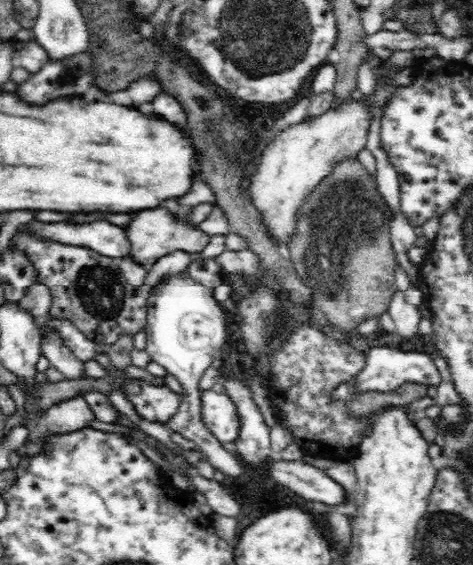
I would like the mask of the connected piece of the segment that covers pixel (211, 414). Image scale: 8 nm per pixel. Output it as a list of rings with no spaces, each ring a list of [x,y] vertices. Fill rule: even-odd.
[[[205,390],[201,395],[204,426],[222,443],[236,442],[240,434],[240,414],[236,403],[226,392]]]

